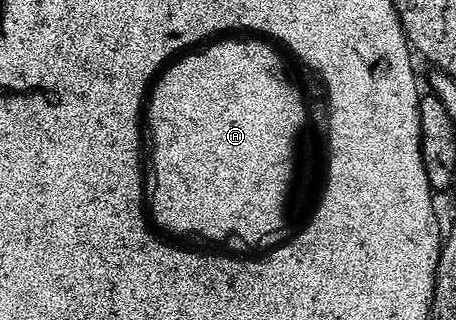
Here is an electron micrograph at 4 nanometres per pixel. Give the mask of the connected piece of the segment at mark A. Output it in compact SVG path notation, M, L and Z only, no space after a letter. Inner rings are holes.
M226 26L226 30L220 31L219 34L213 34L212 36L202 34L202 38L196 39L194 46L180 48L180 50L170 50L170 54L166 54L166 58L162 58L162 62L158 62L158 66L154 66L154 74L150 74L150 78L146 78L146 86L142 86L142 99L138 101L138 119L136 119L138 182L158 182L158 192L156 192L156 200L154 200L154 210L156 210L158 220L170 230L194 232L189 239L191 243L201 244L206 248L217 248L222 252L265 252L281 246L288 236L286 210L290 192L292 186L296 185L306 174L306 164L300 160L294 160L294 142L306 142L306 138L310 138L310 130L302 130L302 106L298 106L298 66L286 66L286 46L290 46L290 42L286 42L286 38L278 38L278 34L266 34L266 30L254 30L254 26Z

